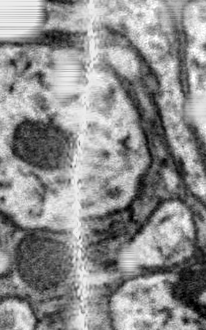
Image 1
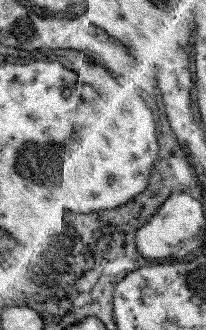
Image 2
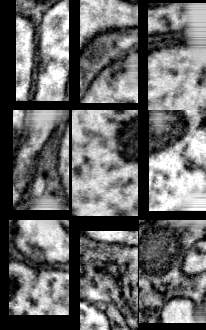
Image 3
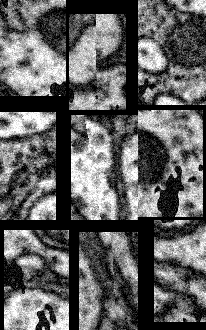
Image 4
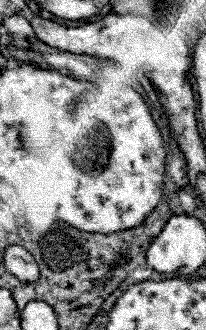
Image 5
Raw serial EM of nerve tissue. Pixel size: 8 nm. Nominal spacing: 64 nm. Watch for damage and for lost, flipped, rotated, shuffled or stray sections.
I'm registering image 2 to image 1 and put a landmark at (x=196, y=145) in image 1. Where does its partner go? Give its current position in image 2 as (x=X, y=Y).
(x=200, y=128)

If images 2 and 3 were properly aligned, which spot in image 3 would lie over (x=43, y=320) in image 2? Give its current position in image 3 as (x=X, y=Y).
(x=164, y=307)

